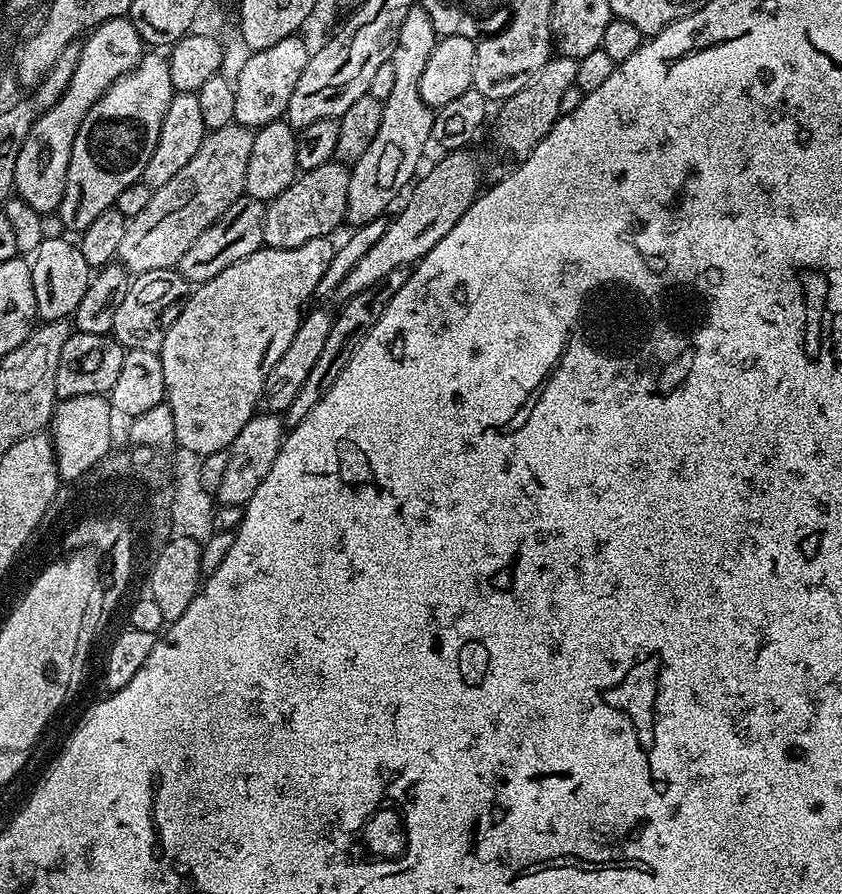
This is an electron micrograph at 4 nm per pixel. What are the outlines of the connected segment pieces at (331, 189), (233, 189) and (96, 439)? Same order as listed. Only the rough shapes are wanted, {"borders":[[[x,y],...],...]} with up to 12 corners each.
{"borders":[[[339,162],[300,172],[267,201],[270,248],[331,237],[348,215]],[[211,129],[116,255],[135,274],[176,268],[245,195],[254,132]],[[103,395],[57,403],[50,421],[56,468],[79,481],[109,455]]]}

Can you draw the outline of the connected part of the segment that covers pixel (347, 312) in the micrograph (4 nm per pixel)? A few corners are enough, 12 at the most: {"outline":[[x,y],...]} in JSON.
{"outline":[[407,267],[339,305],[326,346],[282,419],[289,429],[338,382]]}

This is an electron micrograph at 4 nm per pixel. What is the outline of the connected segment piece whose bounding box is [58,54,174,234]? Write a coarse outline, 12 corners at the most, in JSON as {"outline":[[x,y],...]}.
{"outline":[[145,54],[76,131],[58,217],[84,232],[143,177],[173,95]]}

